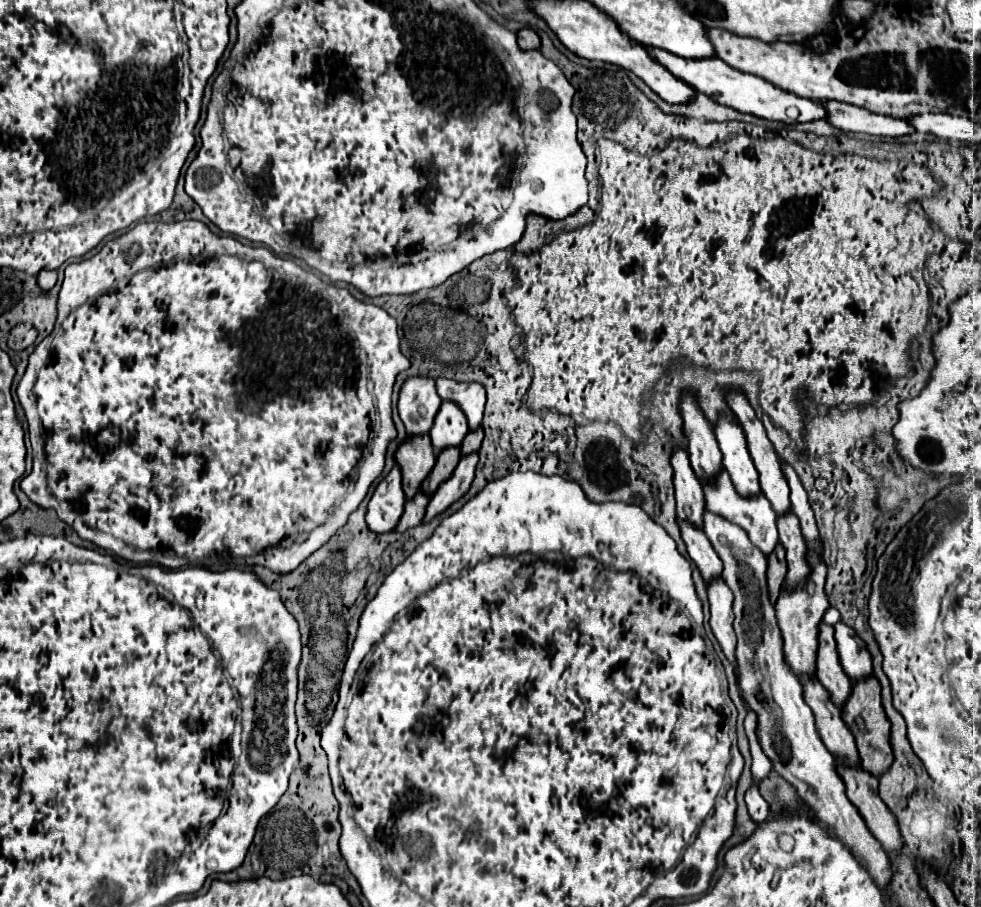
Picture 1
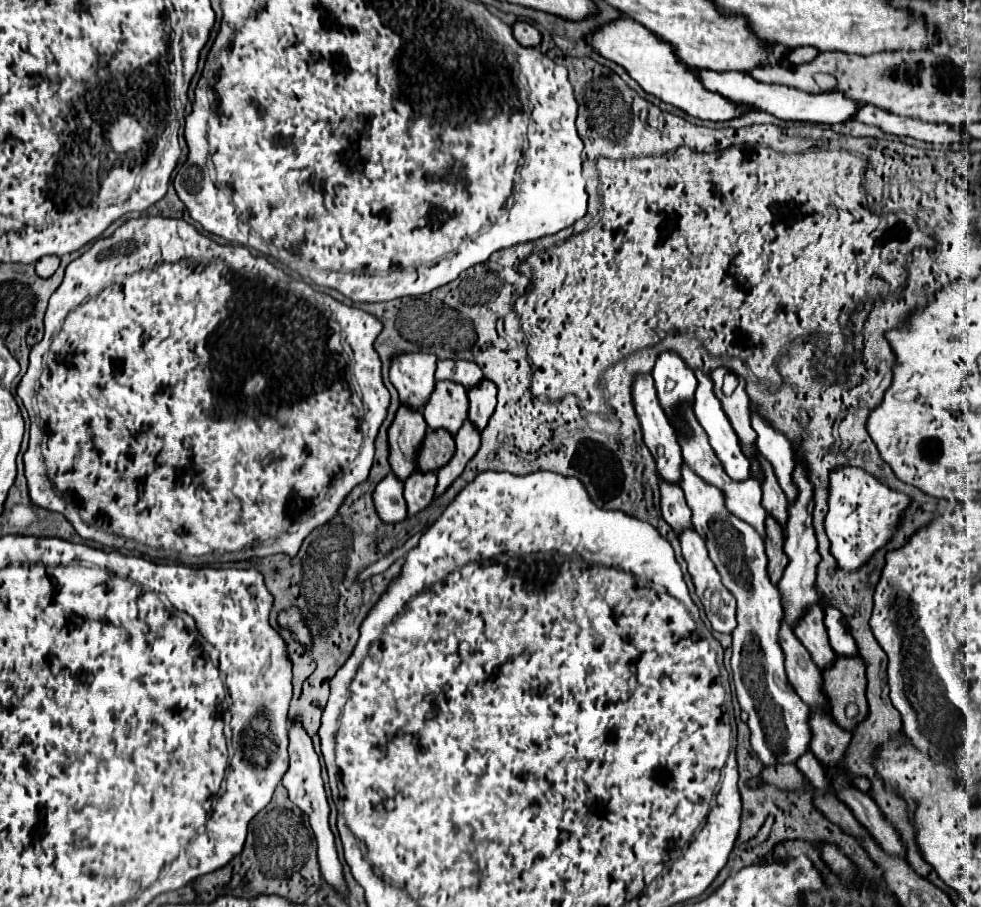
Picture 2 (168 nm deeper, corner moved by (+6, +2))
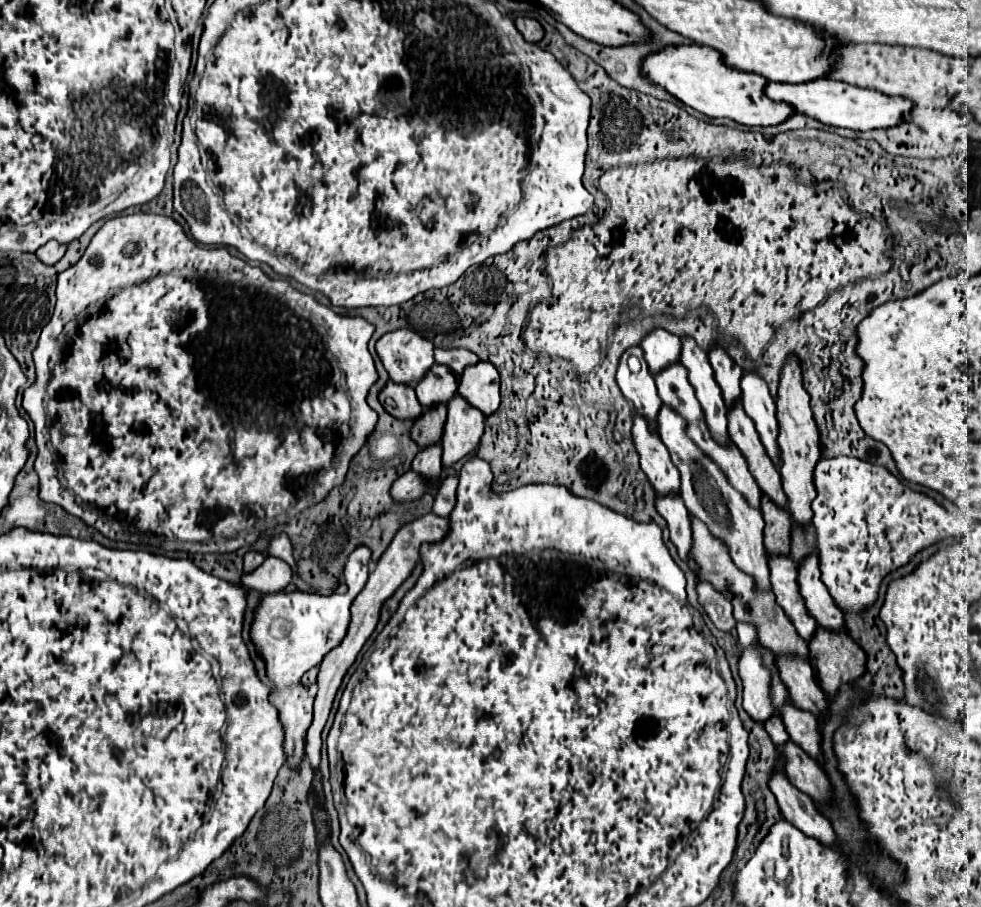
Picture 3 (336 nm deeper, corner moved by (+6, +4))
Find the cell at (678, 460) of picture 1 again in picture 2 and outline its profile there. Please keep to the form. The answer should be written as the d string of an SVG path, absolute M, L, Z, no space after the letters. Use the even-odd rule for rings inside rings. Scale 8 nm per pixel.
M650 374L646 376L638 376L634 380L634 386L632 386L632 396L634 396L634 406L636 406L636 414L638 414L638 420L642 424L642 430L644 430L644 442L646 446L650 448L656 464L658 464L658 474L662 476L662 480L670 482L670 484L678 484L678 478L680 478L680 472L682 472L682 448L678 446L678 434L674 430L674 426L670 424L670 420L666 418L658 398L656 398L656 390L654 390L654 380Z

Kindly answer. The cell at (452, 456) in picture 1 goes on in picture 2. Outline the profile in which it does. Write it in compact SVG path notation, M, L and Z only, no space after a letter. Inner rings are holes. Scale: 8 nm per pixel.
M430 430L418 452L420 472L436 472L454 456L454 438L446 430Z

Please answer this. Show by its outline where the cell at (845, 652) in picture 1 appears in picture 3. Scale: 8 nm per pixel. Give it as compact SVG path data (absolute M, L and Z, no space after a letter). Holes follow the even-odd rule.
M806 556L798 566L798 588L804 598L808 614L818 622L822 628L842 630L844 628L844 614L834 604L828 588L820 580L818 556Z

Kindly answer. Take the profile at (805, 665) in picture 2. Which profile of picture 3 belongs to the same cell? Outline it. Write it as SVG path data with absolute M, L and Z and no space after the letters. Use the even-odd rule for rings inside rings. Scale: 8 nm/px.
M690 516L690 518L692 518L692 546L690 546L692 552L690 552L690 560L694 560L694 564L696 564L698 582L712 584L714 588L718 588L718 592L722 592L732 602L736 622L758 624L758 640L760 640L762 648L770 648L774 654L782 652L782 654L808 656L806 640L802 640L798 636L798 632L794 630L790 618L776 604L774 594L772 592L758 592L758 588L754 584L754 578L744 574L730 560L730 552L728 552L726 544L722 544L720 540L714 540L714 536L710 536L710 530L706 528L706 524L702 524L702 520L698 520L696 516Z

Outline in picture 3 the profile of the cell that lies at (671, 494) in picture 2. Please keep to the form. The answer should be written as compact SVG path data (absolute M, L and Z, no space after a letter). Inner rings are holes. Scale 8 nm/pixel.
M632 414L632 440L640 456L640 466L646 472L650 484L658 496L680 492L680 472L670 460L668 448L662 444L658 430L652 430L648 420L640 414Z

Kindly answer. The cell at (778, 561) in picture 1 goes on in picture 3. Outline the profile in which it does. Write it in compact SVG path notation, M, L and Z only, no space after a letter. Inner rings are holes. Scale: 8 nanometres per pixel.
M762 494L760 512L764 516L764 548L768 554L788 556L790 552L790 512L786 508L776 506L768 496Z

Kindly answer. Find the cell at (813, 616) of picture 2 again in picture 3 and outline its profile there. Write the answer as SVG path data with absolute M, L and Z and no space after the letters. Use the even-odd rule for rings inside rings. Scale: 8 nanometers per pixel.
M768 556L768 568L772 592L776 594L778 606L792 620L796 632L808 642L814 636L814 628L818 624L816 620L810 618L810 614L806 614L806 606L796 584L798 576L796 564L788 556Z

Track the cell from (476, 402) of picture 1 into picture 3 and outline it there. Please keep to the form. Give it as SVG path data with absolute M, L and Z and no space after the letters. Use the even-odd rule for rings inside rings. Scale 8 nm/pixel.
M436 348L434 350L434 358L438 364L446 364L450 366L454 372L462 374L462 370L470 364L476 364L480 358L464 348Z

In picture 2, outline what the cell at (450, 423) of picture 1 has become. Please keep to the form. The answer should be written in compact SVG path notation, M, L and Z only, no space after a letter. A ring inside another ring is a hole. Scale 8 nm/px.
M436 382L436 388L422 410L430 430L450 430L454 436L468 418L468 392L454 382Z

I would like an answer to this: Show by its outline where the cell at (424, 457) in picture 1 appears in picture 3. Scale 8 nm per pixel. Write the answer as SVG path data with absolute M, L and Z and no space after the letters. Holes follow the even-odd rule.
M388 380L386 388L382 388L382 392L378 394L378 400L388 414L400 420L414 420L422 414L422 406L416 400L414 388L408 384Z

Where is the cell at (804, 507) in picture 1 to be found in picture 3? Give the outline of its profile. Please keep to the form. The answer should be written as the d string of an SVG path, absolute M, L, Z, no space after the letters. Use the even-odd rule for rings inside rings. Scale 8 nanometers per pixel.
M744 372L742 376L742 402L746 414L754 420L760 440L774 460L780 462L780 448L778 448L778 420L776 420L776 402L770 396L768 384L756 372Z

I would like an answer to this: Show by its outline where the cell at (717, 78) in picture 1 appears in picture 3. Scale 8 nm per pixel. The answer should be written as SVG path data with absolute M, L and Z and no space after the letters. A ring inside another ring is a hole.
M818 78L802 84L780 84L768 82L766 96L776 102L788 102L796 108L798 114L808 114L822 124L850 128L850 130L876 130L876 128L894 128L906 122L906 112L912 110L912 102L902 96L886 96L872 88L858 88L846 82Z

